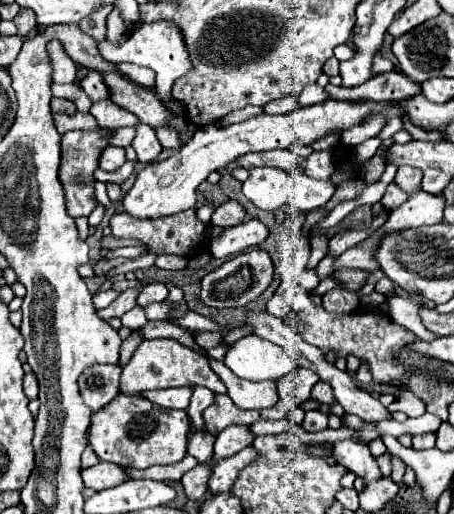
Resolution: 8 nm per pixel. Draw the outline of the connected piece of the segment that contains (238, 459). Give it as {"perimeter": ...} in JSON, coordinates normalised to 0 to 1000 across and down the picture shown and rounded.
{"perimeter":[[[544,868],[535,872],[531,879],[504,887],[504,891],[491,891],[491,895],[478,895],[465,911],[465,926],[460,926],[460,953],[469,961],[482,961],[482,957],[500,957],[513,938],[522,934],[531,911],[540,911],[544,903],[553,903],[557,895],[566,895],[566,875],[557,868]]]}

